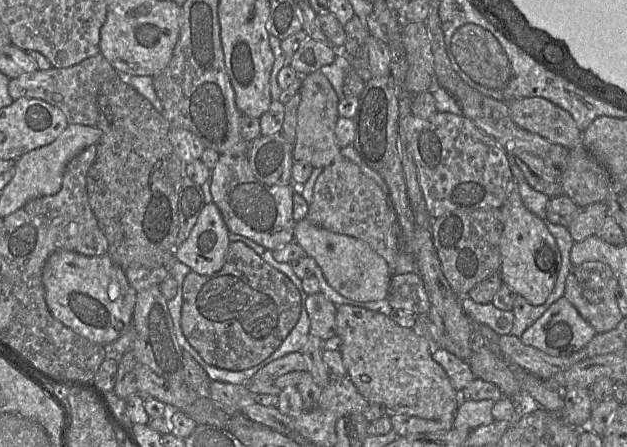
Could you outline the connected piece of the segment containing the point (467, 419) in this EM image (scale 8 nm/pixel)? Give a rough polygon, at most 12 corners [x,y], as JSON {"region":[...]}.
{"region":[[493,400],[461,401],[454,428],[472,431],[494,421]]}

